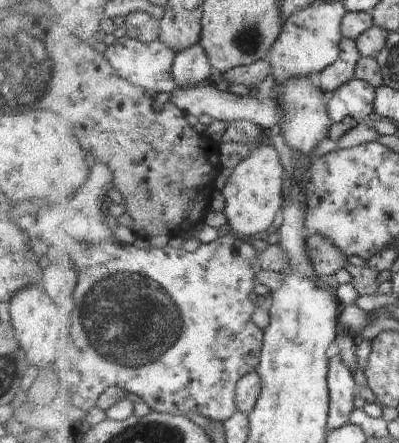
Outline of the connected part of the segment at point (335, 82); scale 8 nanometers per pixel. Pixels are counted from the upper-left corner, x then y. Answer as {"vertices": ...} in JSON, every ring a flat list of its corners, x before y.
{"vertices":[[344,37,341,47,339,61,329,66,327,70,323,70,318,78,319,87,326,94,333,95,341,86,356,78,357,66,363,56,357,40]]}

